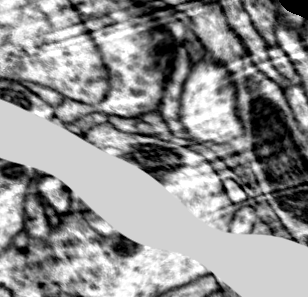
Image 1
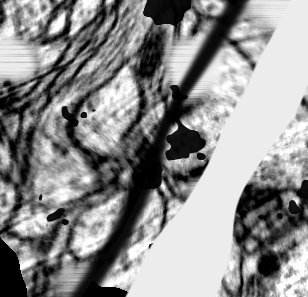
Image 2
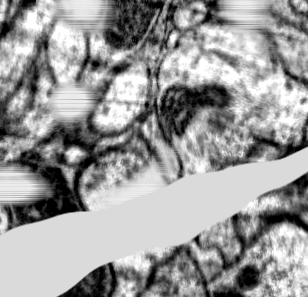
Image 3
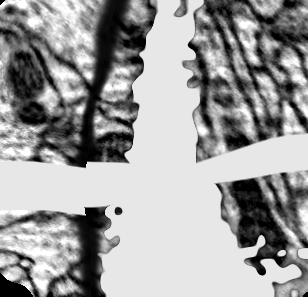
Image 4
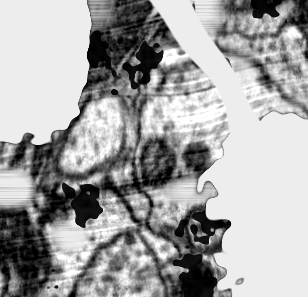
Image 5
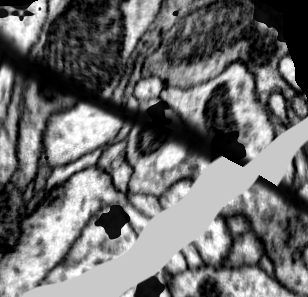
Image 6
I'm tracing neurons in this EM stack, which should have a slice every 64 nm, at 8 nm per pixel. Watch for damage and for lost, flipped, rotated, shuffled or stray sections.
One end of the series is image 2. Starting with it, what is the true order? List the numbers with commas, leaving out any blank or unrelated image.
2, 4, 1, 6, 5, 3

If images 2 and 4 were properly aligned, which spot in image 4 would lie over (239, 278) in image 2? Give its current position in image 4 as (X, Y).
(51, 76)

